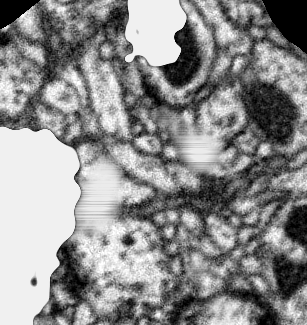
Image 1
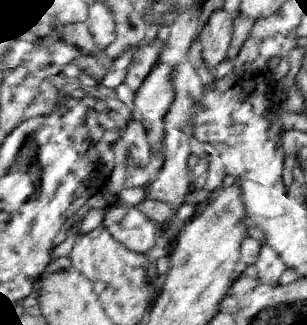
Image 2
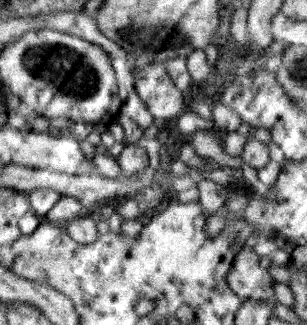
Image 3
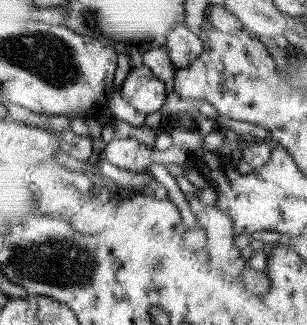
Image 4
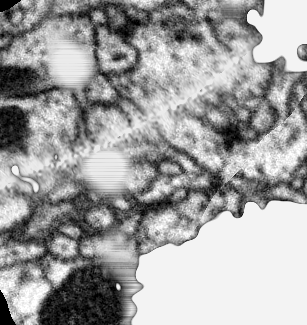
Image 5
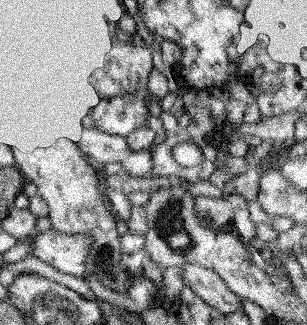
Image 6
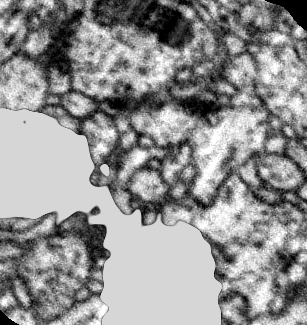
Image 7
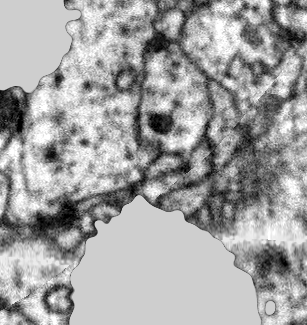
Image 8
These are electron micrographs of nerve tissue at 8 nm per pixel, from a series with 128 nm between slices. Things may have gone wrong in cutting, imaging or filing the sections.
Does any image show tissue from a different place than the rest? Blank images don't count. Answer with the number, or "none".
8

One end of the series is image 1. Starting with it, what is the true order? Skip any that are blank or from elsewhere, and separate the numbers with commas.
1, 3, 4, 5, 7, 2, 6

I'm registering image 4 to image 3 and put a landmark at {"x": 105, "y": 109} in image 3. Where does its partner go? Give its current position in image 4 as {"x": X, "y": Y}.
{"x": 96, "y": 103}

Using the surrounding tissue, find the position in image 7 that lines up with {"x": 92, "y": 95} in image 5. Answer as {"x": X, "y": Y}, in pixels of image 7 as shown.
{"x": 76, "y": 109}

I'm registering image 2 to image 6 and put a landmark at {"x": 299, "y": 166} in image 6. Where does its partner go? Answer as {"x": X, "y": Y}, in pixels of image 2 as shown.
{"x": 78, "y": 13}

